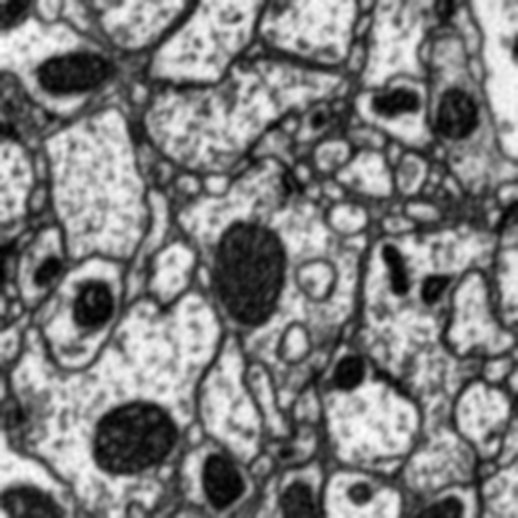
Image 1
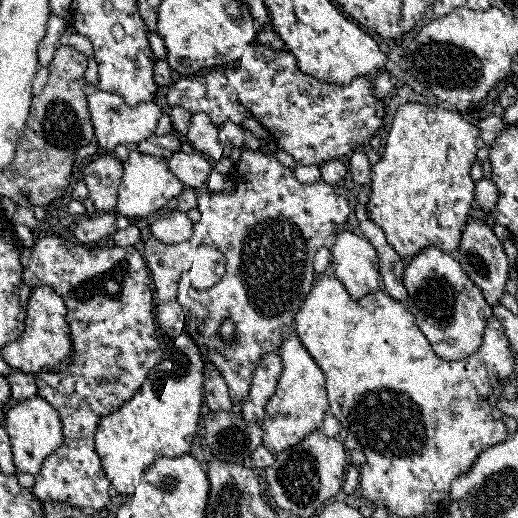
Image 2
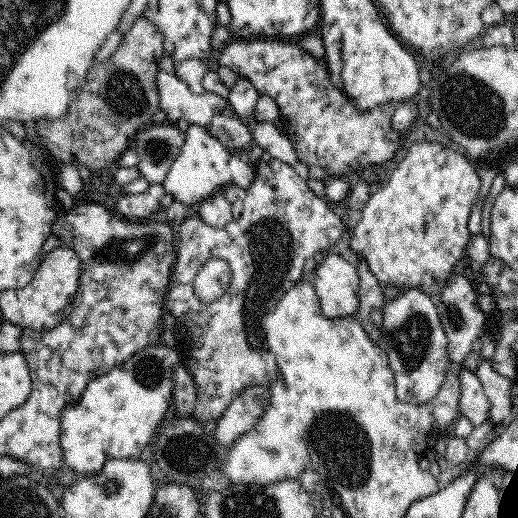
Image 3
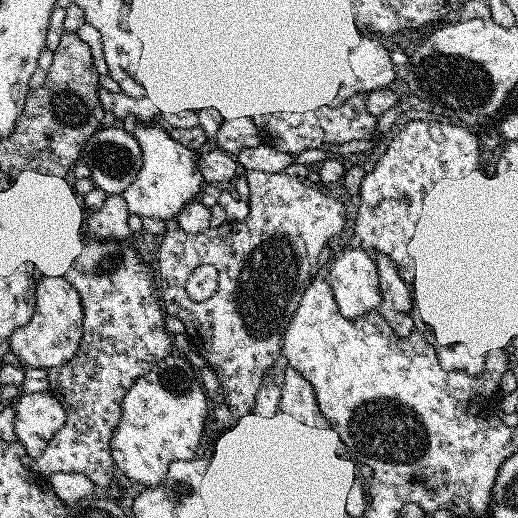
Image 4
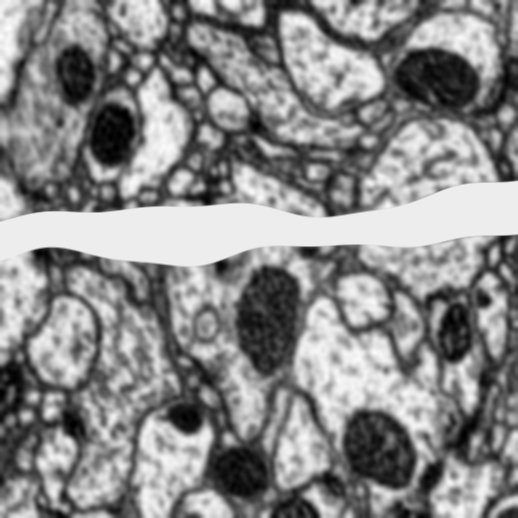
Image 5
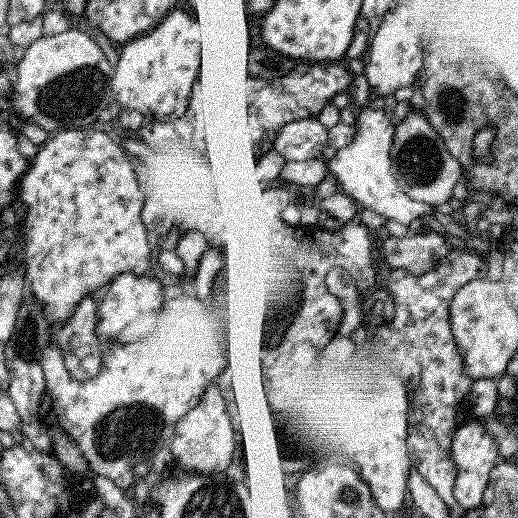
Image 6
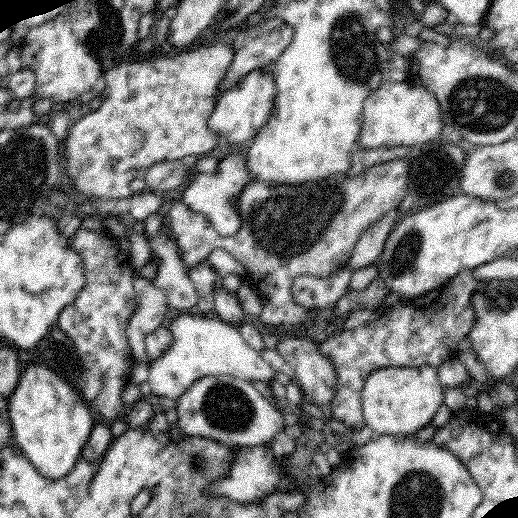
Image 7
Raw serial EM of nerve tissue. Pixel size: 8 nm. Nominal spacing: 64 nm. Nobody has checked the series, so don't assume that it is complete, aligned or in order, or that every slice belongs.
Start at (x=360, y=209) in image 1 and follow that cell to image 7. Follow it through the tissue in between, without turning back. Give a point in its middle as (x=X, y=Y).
(x=229, y=309)

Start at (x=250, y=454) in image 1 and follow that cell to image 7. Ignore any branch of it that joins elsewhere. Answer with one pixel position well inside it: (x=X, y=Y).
(x=407, y=114)

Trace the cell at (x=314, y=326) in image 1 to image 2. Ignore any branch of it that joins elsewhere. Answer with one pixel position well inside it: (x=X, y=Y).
(x=270, y=226)

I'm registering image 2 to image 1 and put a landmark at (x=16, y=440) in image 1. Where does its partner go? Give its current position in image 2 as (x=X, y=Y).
(x=505, y=428)

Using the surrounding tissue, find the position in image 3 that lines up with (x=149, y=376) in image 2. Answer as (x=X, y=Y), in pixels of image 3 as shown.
(x=134, y=353)

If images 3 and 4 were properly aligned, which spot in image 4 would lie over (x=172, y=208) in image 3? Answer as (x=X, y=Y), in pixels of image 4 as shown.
(x=140, y=222)

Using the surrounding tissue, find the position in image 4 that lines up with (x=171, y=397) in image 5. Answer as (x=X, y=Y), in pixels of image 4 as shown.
(x=161, y=361)

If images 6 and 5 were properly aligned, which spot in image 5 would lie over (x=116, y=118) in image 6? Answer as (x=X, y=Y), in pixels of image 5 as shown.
(x=389, y=113)

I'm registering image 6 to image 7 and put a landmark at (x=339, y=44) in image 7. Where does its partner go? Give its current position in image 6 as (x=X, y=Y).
(x=127, y=414)

